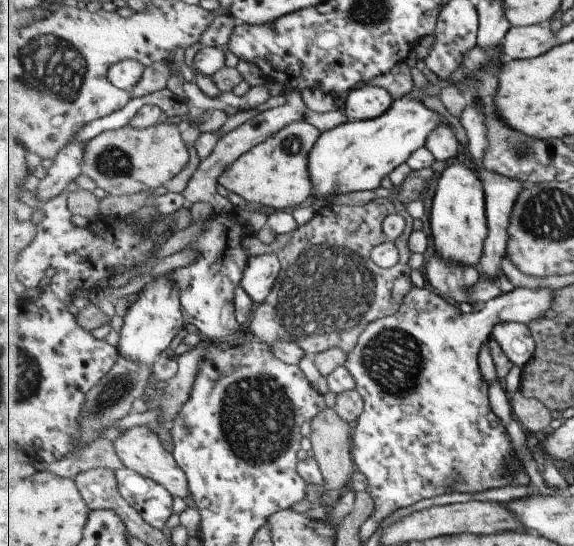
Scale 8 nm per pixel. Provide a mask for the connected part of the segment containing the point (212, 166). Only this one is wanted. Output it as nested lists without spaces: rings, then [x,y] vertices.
[[[291,90],[284,96],[286,97],[286,102],[281,107],[274,107],[273,109],[263,111],[221,137],[213,151],[199,163],[186,188],[182,191],[182,194],[185,196],[186,206],[189,207],[191,204],[196,204],[196,202],[206,202],[206,204],[214,206],[217,214],[230,213],[234,205],[232,205],[229,199],[220,196],[218,190],[216,190],[222,174],[243,154],[262,144],[272,135],[292,124],[292,122],[301,121],[304,112],[308,109],[303,96],[297,90]]]

